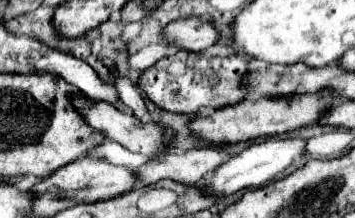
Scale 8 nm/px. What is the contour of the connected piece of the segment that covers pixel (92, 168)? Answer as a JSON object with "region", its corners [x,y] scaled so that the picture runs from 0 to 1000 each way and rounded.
{"region":[[[228,725],[228,734],[211,734],[211,743],[166,771],[161,789],[149,789],[121,835],[99,844],[87,862],[87,881],[110,890],[110,899],[121,899],[121,890],[166,899],[172,890],[177,917],[206,917],[206,927],[273,927],[273,917],[301,917],[301,908],[324,908],[335,890],[352,890],[358,872],[375,862],[380,835],[386,835],[386,817],[380,817],[369,771],[313,761],[313,752],[290,743],[290,734]]]}

